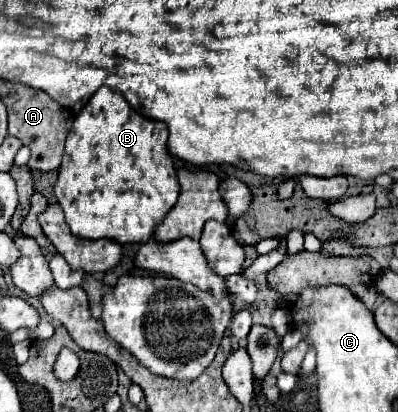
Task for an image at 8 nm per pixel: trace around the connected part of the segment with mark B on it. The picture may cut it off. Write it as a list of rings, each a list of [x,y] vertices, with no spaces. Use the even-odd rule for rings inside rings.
[[[99,89],[75,117],[65,141],[65,155],[55,183],[55,197],[65,213],[73,235],[83,239],[113,239],[125,243],[145,243],[153,237],[157,225],[177,203],[179,183],[173,159],[167,151],[167,125],[141,117],[131,105],[111,89]]]

